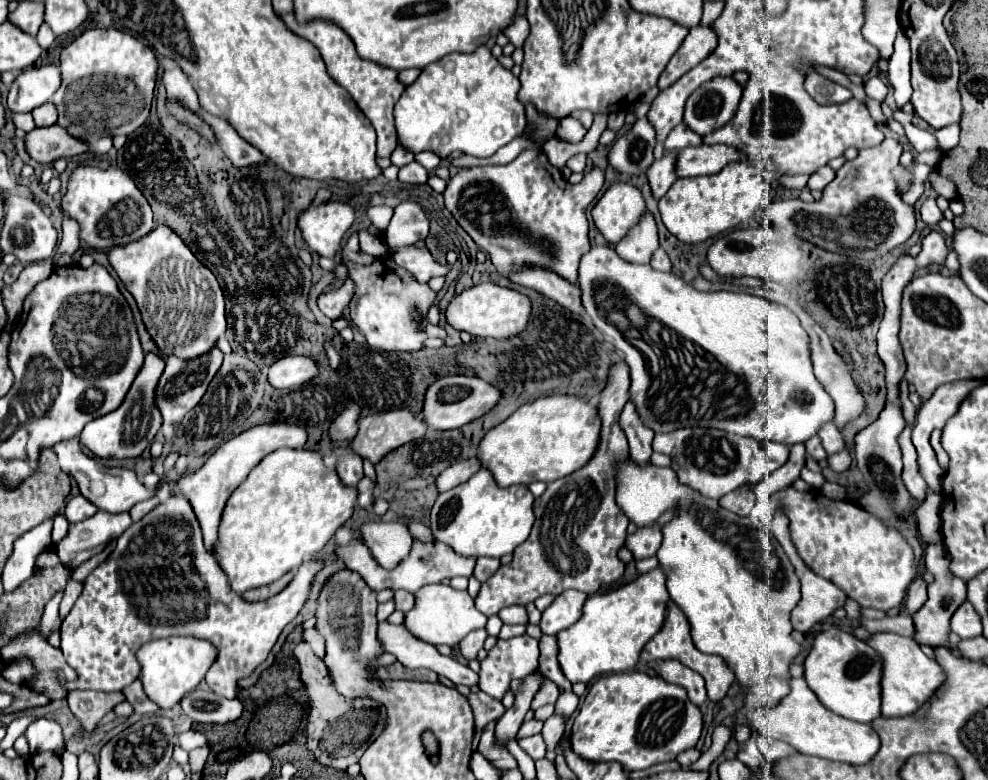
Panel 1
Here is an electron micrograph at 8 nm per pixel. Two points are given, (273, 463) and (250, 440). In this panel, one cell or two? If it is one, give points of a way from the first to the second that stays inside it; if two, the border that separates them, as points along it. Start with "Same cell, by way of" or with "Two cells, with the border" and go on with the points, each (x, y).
Two cells, with the border (220, 522), (230, 496), (268, 454), (280, 448), (305, 448)

